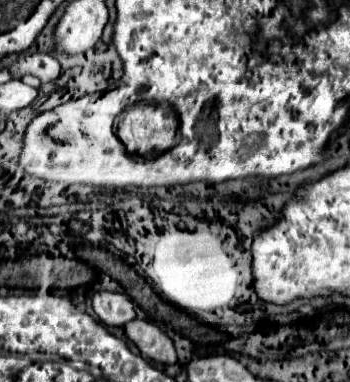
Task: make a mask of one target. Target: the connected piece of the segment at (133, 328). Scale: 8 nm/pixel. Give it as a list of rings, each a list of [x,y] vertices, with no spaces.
[[[131,320],[123,326],[125,336],[137,346],[141,356],[159,364],[175,364],[177,352],[173,348],[173,340],[161,332],[153,322],[147,320]]]

